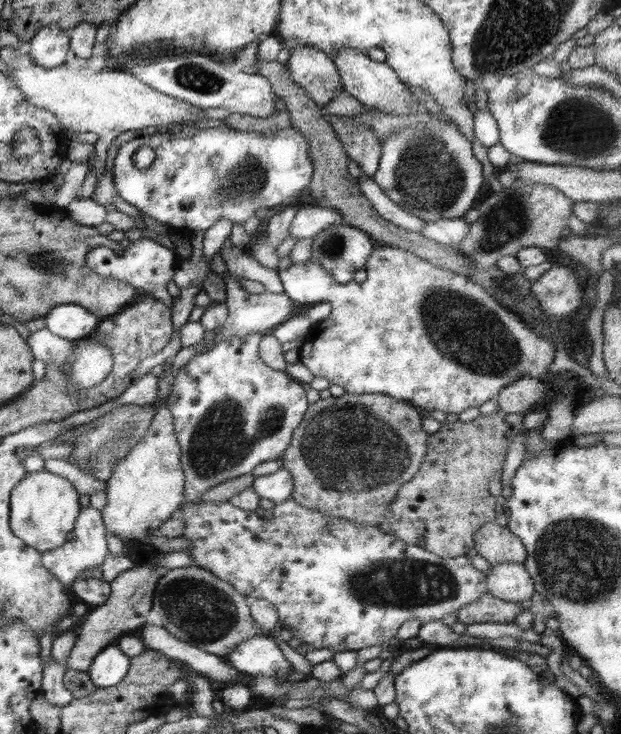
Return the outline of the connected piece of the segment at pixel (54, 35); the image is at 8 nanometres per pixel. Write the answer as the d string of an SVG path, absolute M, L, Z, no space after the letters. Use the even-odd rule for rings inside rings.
M54 24L43 27L36 35L23 45L36 65L44 68L56 68L62 66L71 55L69 50L69 37L64 29Z

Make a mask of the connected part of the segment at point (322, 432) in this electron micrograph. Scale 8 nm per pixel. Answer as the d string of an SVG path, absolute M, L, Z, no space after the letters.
M343 394L338 398L332 395L328 398L319 399L311 403L302 418L302 422L294 431L291 444L283 453L280 464L284 466L285 470L294 478L295 488L293 489L290 500L296 500L298 504L305 508L318 510L325 516L340 518L341 520L348 520L357 524L372 524L379 527L379 523L383 520L384 514L387 512L387 507L396 499L399 489L418 473L420 466L424 463L426 452L428 450L428 432L422 429L422 418L424 413L421 409L408 404L406 401L401 401L392 398L388 395L357 395L357 394Z

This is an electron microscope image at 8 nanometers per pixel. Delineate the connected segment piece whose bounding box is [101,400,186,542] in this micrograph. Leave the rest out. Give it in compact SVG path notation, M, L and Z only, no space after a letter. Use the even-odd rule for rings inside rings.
M158 400L156 415L146 431L146 435L130 449L130 453L113 468L113 474L106 480L105 489L108 502L102 512L105 528L124 540L142 541L157 533L158 529L174 517L186 503L184 497L185 475L180 463L181 447L174 433L174 419L168 410L166 400Z

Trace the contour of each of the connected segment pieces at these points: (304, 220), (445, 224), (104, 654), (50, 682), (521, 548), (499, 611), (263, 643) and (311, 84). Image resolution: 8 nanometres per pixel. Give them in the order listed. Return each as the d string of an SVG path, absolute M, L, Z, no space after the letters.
M308 206L298 209L295 214L288 236L296 240L313 239L320 231L324 231L334 223L342 222L342 216L334 208L326 206Z
M464 218L430 221L422 227L422 234L443 246L455 247L468 235L470 224Z
M116 644L108 645L98 656L94 656L88 676L97 688L116 686L129 673L130 660Z
M50 657L43 667L43 678L41 682L42 695L52 701L52 704L63 707L70 704L74 699L74 694L63 684L63 676L67 667Z
M495 521L484 524L473 539L477 554L491 565L503 562L520 564L526 560L527 550L520 538L507 526L499 526Z
M489 593L471 604L466 604L458 610L458 621L464 624L514 622L514 619L524 607L520 603L505 602Z
M269 635L252 637L240 643L225 658L236 670L264 677L280 677L293 670L278 644Z
M285 44L284 48L288 49L290 53L286 67L289 69L292 80L295 80L318 106L332 102L340 92L343 92L343 88L340 88L340 85L343 85L342 78L340 78L338 68L330 56L316 48L301 48L301 46L289 46L289 44Z

